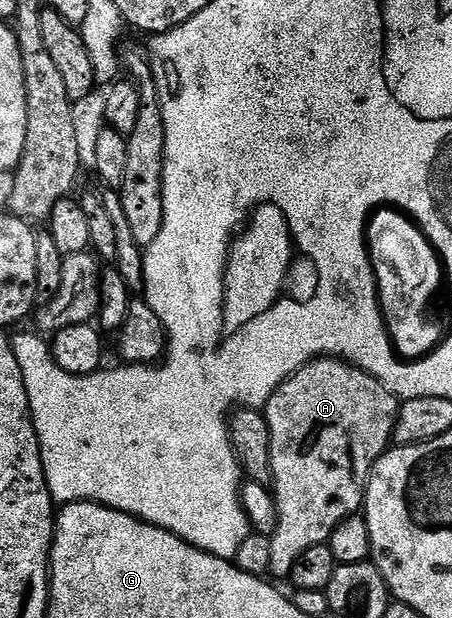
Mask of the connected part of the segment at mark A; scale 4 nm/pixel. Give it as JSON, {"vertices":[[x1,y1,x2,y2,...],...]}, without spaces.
{"vertices":[[320,357,316,361,310,361,302,369,299,369,293,377,285,381,272,395,272,399,264,406,264,416,270,428,270,444,272,452,268,458,269,476,274,476,274,509,278,512,278,522,274,525,274,534,270,537,270,569,276,576,285,578,290,568,308,551,308,547,325,545,330,536,339,525,349,522,350,517,359,508,363,508,366,500,366,487,370,483,370,475,374,471,374,464,383,457,391,448,394,441,394,428,398,422,400,408,399,398,394,396,393,391,383,381,378,381,371,373,365,373,356,365,336,357]]}

